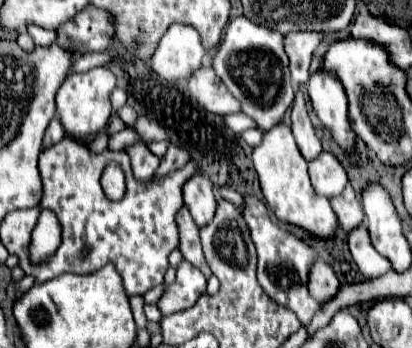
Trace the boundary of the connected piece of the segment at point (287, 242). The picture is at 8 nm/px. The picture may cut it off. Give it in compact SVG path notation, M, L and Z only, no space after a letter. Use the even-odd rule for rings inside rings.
M245 197L243 215L245 215L245 221L249 225L255 249L257 249L257 257L259 257L257 279L259 279L263 291L273 301L277 301L279 305L289 307L297 315L297 319L303 325L307 325L311 321L311 317L317 313L317 309L319 309L319 303L307 291L309 267L319 255L303 239L297 239L295 235L283 231L277 223L273 223L269 219L267 207L257 197Z

